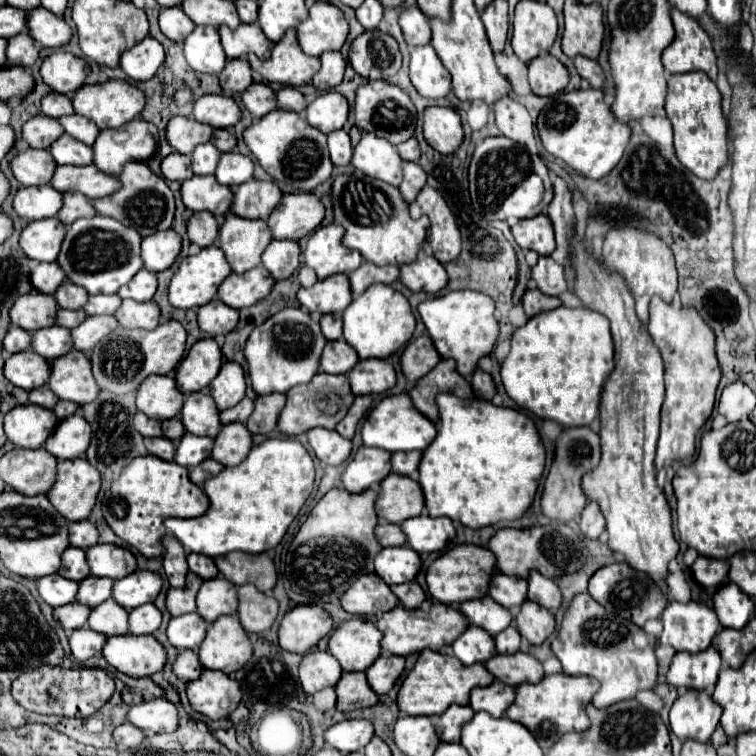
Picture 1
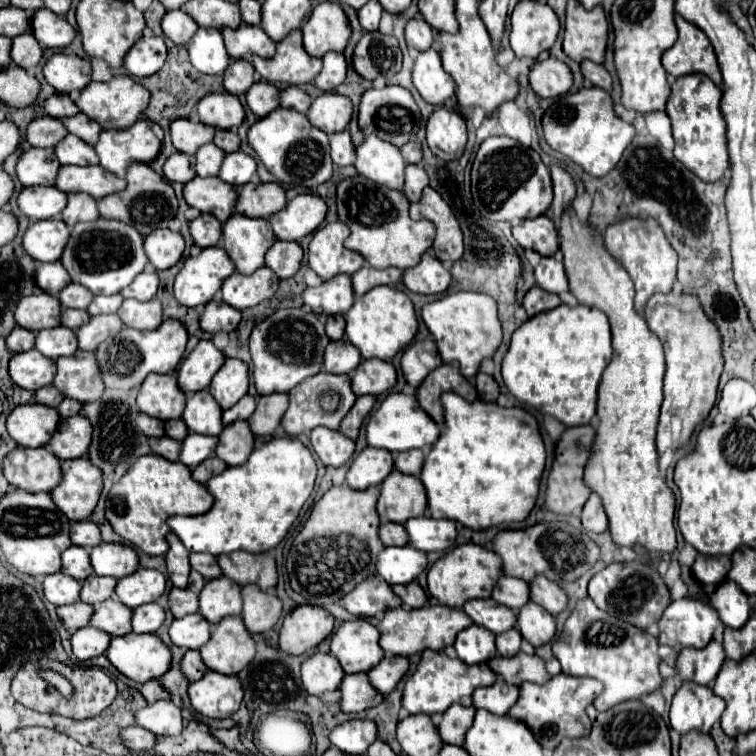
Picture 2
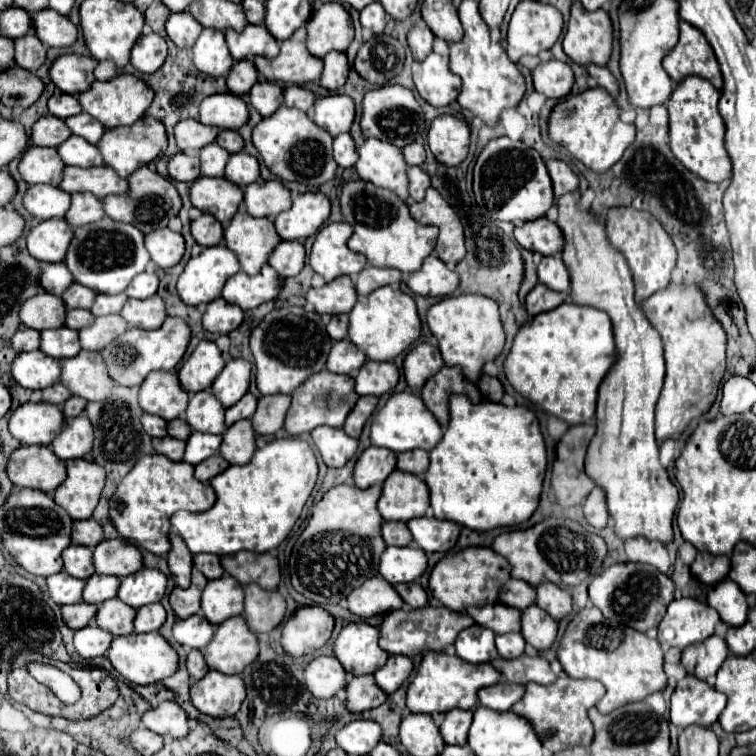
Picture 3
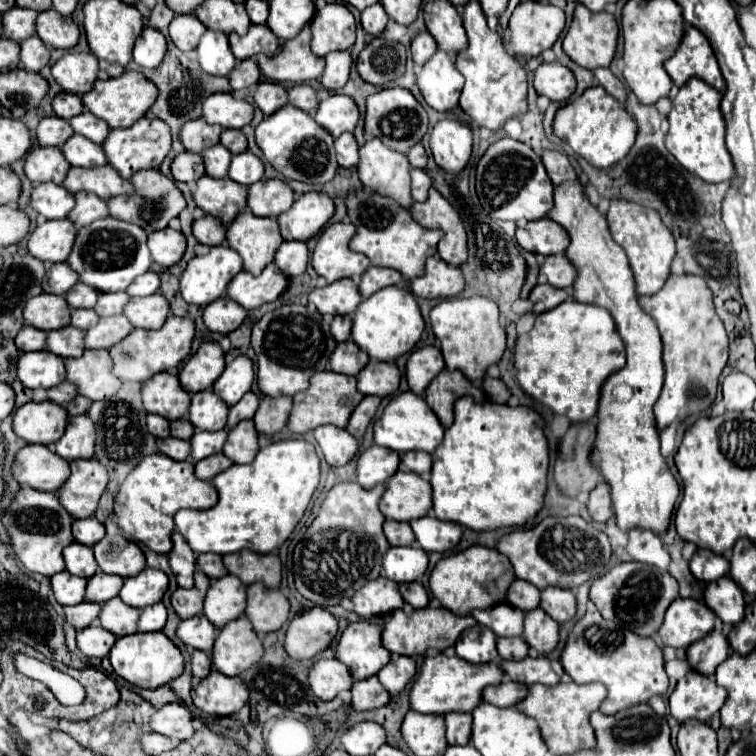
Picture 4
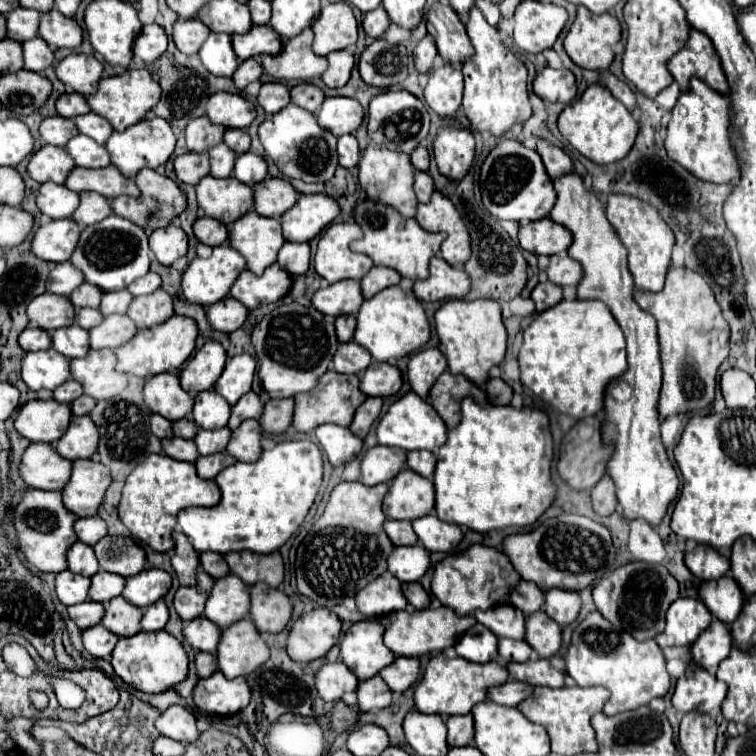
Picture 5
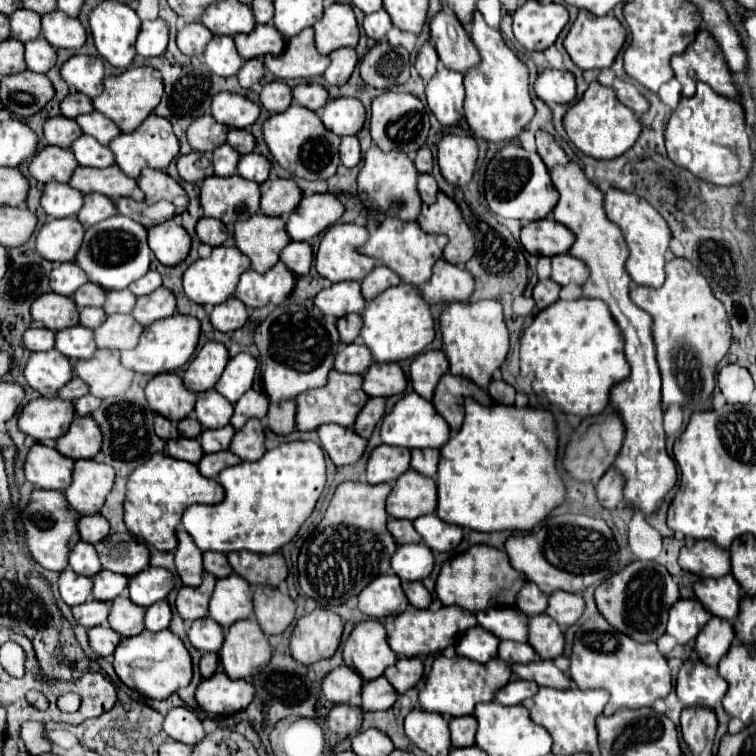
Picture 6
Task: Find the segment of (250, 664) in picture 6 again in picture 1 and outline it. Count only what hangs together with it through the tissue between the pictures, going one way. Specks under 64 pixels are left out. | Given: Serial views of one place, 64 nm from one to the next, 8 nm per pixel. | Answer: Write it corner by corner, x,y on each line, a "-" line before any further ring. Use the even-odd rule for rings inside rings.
220,616
206,630
206,638
198,648
204,668
232,674
240,670
252,656
252,646
236,616

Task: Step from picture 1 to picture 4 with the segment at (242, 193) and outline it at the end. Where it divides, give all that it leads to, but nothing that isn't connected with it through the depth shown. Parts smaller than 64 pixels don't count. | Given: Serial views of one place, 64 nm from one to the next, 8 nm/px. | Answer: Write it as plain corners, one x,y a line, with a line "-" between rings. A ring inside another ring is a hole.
260,180
248,186
248,208
256,216
276,218
294,202
294,192
284,180

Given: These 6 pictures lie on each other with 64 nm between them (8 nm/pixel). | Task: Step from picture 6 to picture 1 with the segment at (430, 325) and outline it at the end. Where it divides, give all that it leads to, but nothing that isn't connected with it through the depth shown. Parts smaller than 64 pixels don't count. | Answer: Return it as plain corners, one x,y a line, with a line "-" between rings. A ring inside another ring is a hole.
372,284
364,294
356,296
344,310
344,340
364,358
390,358
412,336
416,326
408,300
386,284

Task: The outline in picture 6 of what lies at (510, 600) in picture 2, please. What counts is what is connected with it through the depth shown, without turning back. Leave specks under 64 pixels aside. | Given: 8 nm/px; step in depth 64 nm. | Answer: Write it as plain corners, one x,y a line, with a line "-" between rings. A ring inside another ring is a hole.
526,582
520,590
520,594
516,596
516,606
528,616
536,616
536,614
542,614
546,610
548,596
542,594
532,582

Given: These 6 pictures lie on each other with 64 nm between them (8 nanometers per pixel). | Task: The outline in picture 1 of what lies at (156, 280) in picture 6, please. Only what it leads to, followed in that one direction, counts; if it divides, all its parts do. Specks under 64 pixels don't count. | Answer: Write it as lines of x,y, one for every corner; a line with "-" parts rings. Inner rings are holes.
142,268
130,282
128,286
122,286
118,290
118,296
120,298
132,298
136,302
146,302
146,300
152,300
156,292
156,274

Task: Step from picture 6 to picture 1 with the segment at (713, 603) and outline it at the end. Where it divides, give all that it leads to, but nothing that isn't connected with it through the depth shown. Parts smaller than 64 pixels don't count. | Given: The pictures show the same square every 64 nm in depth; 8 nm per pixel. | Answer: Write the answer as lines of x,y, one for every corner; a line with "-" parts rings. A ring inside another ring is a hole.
732,582
714,594
714,610
726,628
742,628
754,614
754,602

